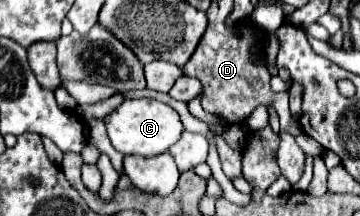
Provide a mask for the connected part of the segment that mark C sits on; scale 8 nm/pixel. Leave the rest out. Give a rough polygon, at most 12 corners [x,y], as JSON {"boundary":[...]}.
{"boundary":[[156,99],[124,101],[104,123],[122,155],[160,155],[184,131]]}

